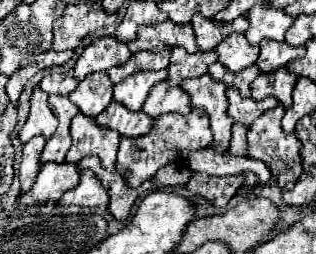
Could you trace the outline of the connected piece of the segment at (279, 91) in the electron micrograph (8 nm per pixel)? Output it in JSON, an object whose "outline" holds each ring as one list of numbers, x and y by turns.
{"outline":[[281,67,279,71,273,71,271,75,259,75,251,85,251,97,263,99,267,95,273,95,283,103,283,107,291,107,291,93,295,87,297,77,287,71,287,67]]}

